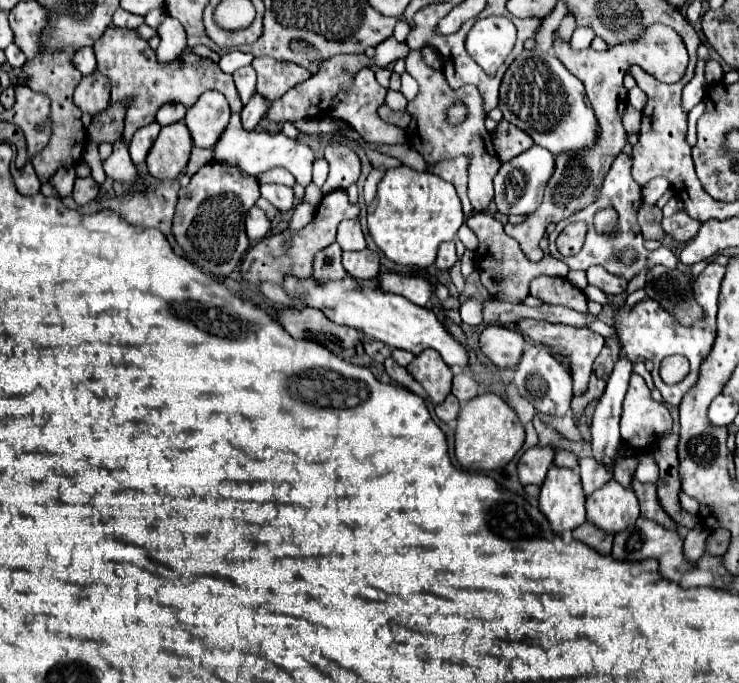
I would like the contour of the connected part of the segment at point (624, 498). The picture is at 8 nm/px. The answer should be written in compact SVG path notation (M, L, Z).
M609 480L605 486L587 496L587 520L595 526L617 534L619 530L635 524L639 516L639 502L631 488Z

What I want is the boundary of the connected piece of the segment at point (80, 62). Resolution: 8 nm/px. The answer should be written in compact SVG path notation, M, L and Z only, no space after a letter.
M79 48L73 56L73 66L81 70L81 74L93 74L95 72L95 52L91 48Z

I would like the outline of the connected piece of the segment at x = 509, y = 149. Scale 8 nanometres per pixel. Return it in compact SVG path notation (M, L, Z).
M501 120L497 124L497 130L493 132L493 144L495 144L497 156L501 162L507 162L507 160L523 154L525 150L529 150L533 146L531 136L527 136L523 130L519 130L517 126L513 126L507 120Z

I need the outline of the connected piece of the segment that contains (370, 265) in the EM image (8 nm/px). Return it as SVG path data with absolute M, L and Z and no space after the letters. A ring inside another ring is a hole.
M367 248L361 252L343 252L343 266L353 278L371 280L379 274L379 254Z

